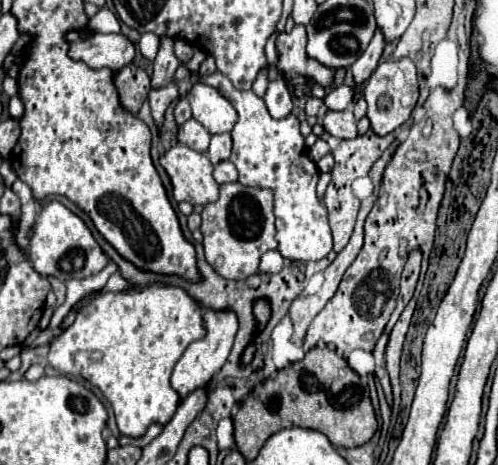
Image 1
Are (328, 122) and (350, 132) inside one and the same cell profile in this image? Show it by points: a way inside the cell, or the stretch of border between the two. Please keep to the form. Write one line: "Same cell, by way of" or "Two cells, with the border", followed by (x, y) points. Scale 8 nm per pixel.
Same cell, by way of (344, 133)

